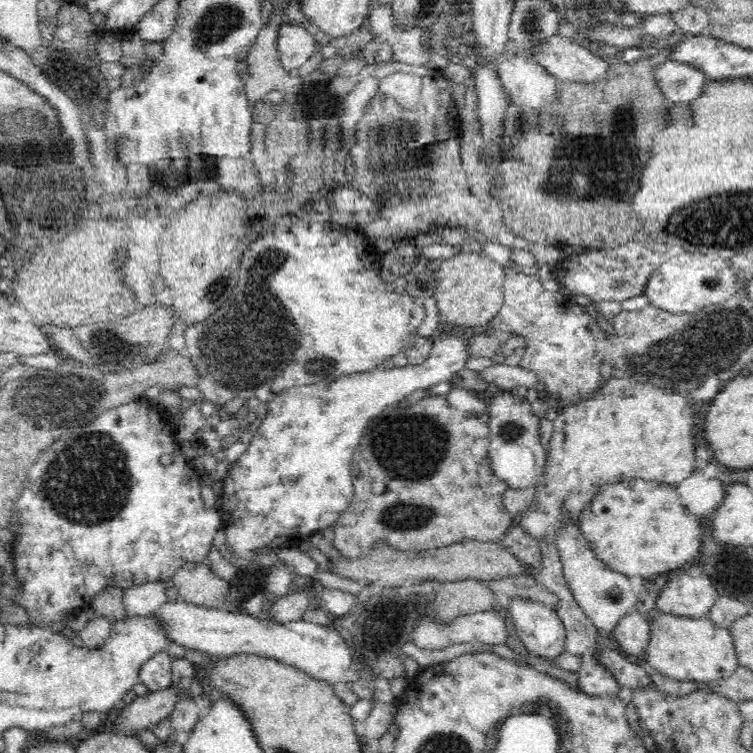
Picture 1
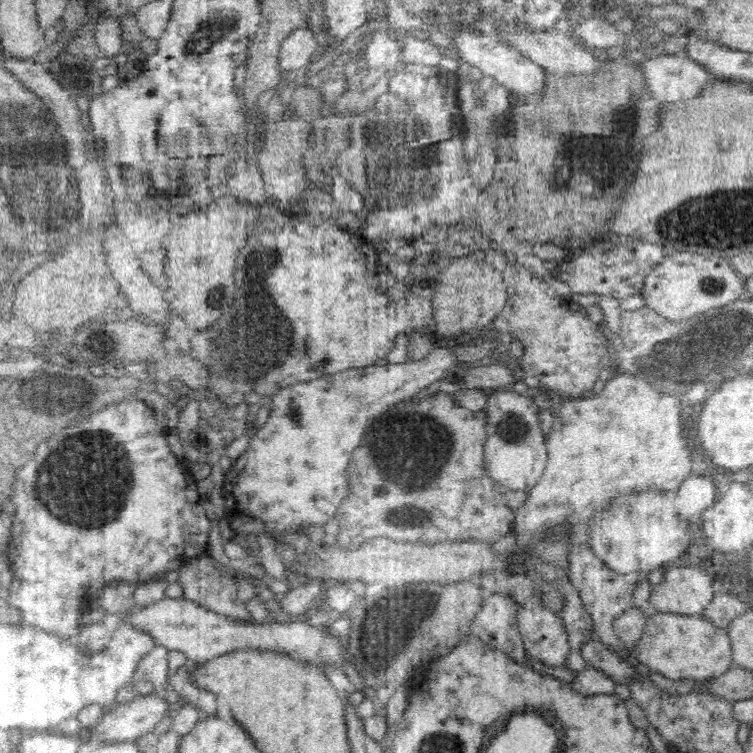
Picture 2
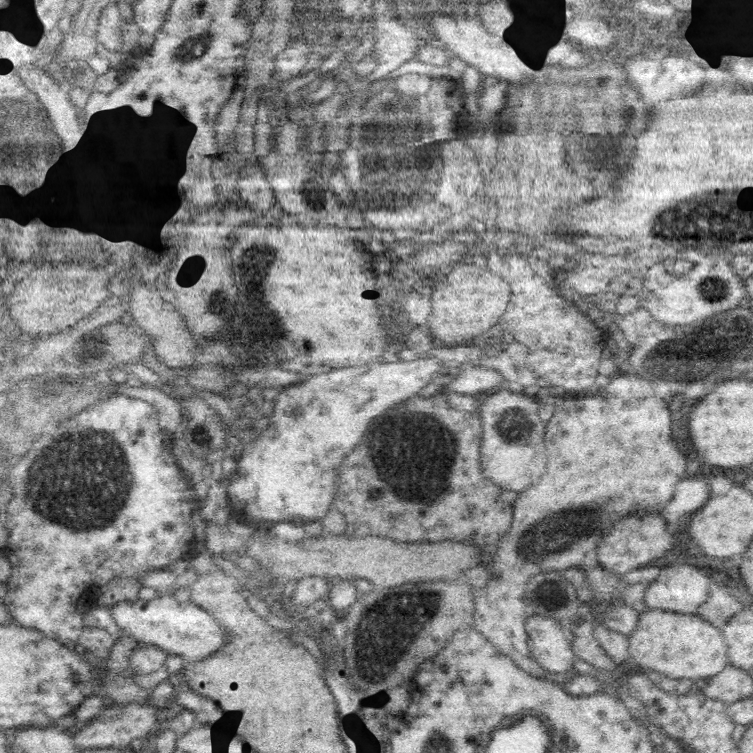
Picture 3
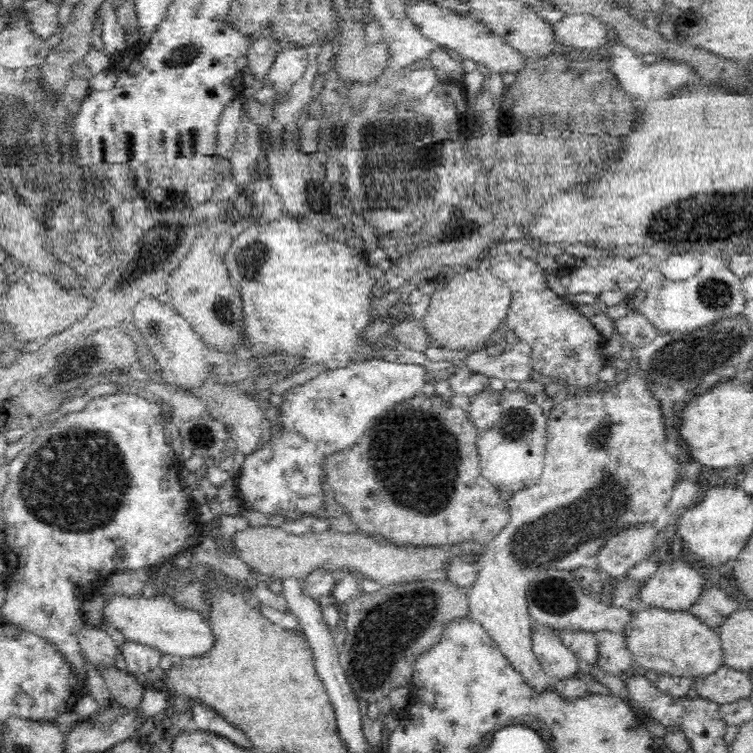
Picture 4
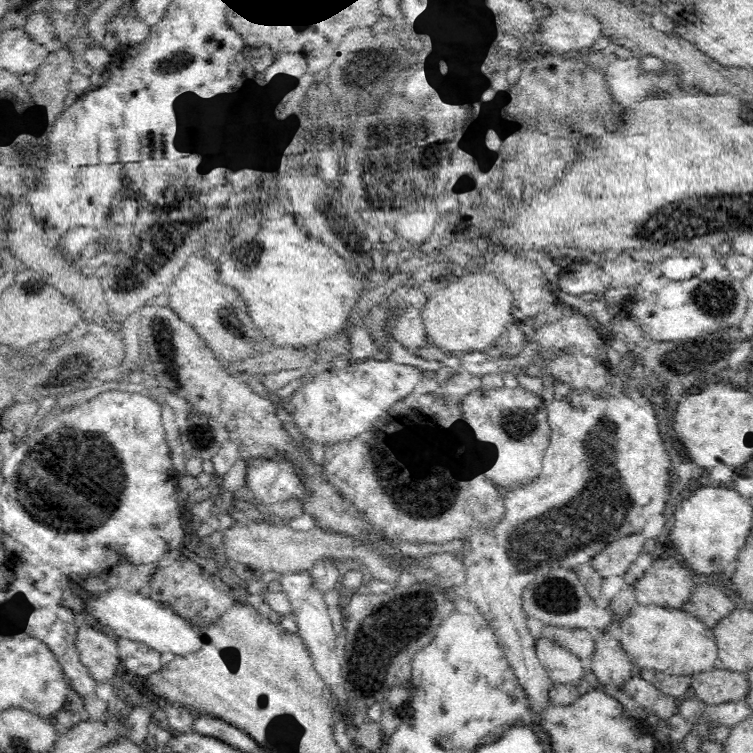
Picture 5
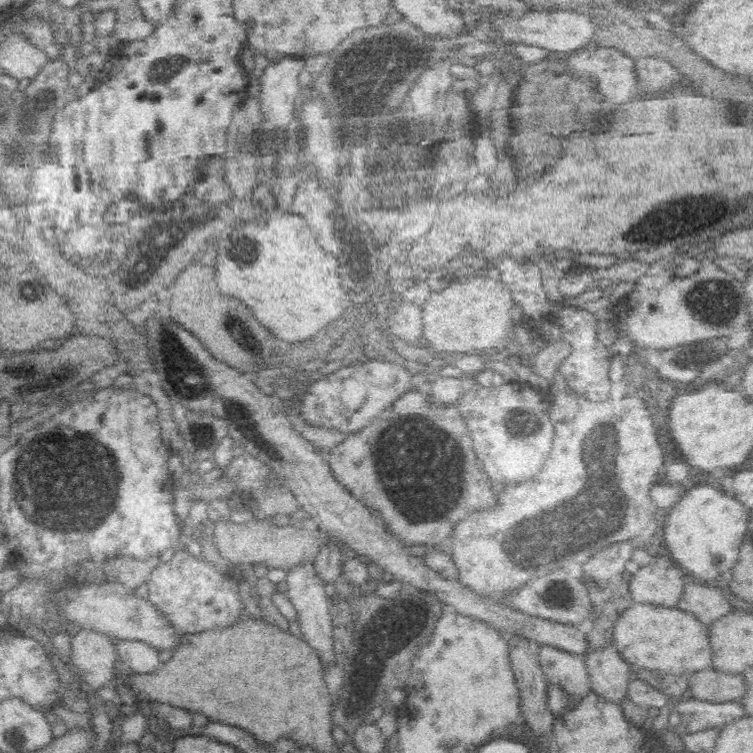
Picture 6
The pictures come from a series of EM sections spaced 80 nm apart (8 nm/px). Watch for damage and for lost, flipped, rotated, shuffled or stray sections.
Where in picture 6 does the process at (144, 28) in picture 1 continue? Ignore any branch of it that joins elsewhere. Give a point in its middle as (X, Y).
(157, 0)

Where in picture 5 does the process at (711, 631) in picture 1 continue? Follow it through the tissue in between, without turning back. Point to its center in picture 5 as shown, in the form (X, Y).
(669, 640)

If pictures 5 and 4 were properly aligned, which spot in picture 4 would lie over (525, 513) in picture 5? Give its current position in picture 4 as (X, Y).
(525, 513)

